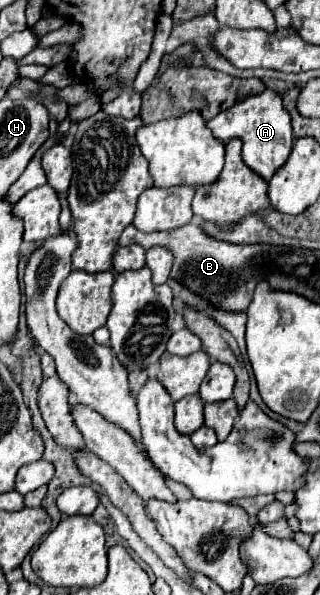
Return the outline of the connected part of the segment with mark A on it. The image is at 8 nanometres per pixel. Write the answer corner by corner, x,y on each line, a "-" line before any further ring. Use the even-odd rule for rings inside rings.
264,90
262,94
250,96
226,112
220,112
216,118
208,122
208,128
214,132
214,136
222,142
228,142
230,138
240,138
242,144
242,160
246,166
250,166
256,174
260,174
264,180
270,180
278,166
286,162
290,150
292,150
292,126
290,126
290,114
282,104
282,96
274,90

